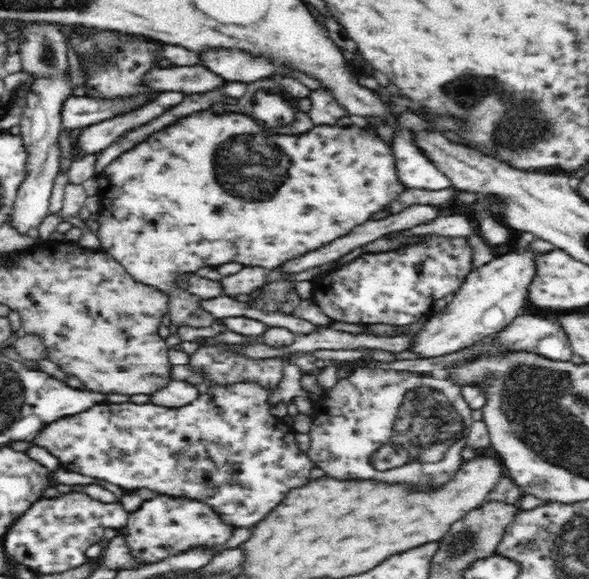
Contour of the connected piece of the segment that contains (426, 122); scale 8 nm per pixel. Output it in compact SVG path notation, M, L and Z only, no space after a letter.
M414 105L405 107L402 112L396 115L391 146L400 180L406 184L407 188L439 190L452 186L449 177L426 155L417 140L418 135L424 133L455 133L458 135L460 131L464 131L464 123L466 123L464 117L431 111L429 108L414 107Z

